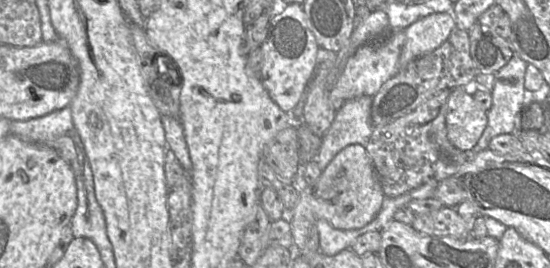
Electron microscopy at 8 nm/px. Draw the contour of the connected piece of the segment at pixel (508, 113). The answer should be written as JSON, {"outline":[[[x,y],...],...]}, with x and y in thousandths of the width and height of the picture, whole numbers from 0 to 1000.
{"outline":[[[942,205],[905,261],[900,276],[900,317],[893,336],[895,399],[887,410],[887,459],[864,549],[853,563],[853,601],[875,563],[887,556],[889,530],[909,500],[944,500],[947,493],[947,429],[955,399],[967,381],[967,343],[953,321],[953,291],[960,235]]]}

